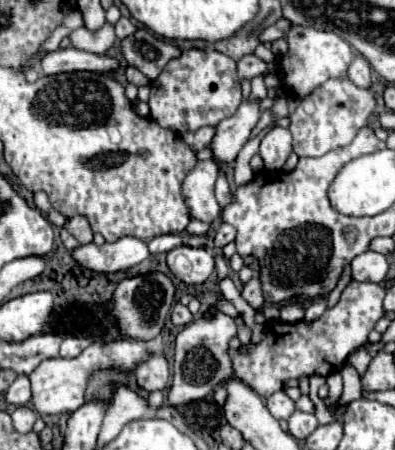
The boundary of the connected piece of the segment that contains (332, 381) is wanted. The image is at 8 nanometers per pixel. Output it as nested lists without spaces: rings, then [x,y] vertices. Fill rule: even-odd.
[[[333,372],[331,376],[327,376],[327,386],[329,386],[329,398],[327,398],[327,404],[339,400],[341,396],[341,390],[343,390],[343,382],[341,382],[341,374],[339,372]]]

